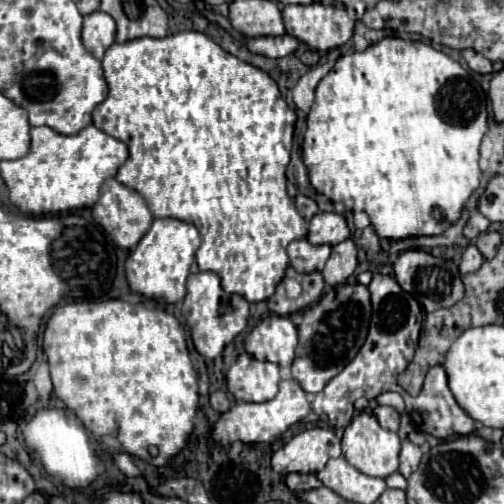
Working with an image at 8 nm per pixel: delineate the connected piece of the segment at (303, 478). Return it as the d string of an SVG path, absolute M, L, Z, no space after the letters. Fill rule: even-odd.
M292 472L292 474L286 476L286 486L292 492L306 492L306 490L322 486L322 482L314 474L296 474L296 472Z

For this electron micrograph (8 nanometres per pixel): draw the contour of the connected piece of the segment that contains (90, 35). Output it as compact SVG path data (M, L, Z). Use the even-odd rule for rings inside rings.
M100 10L84 16L82 42L92 56L100 60L108 50L108 46L114 44L114 38L116 38L116 22L112 20L112 16Z

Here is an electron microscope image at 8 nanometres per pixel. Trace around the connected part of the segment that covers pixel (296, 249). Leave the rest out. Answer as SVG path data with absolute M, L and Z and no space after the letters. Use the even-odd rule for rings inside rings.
M306 238L294 240L288 244L288 256L290 256L290 266L296 272L310 274L310 272L320 272L330 258L330 246L314 246Z

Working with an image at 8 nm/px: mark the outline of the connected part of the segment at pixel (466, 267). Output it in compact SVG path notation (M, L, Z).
M470 244L470 246L464 250L462 260L460 260L460 264L458 264L460 274L462 274L462 276L466 276L466 274L470 274L470 272L478 270L478 268L482 266L482 262L484 262L482 254L478 252L478 248L476 248L474 244Z

